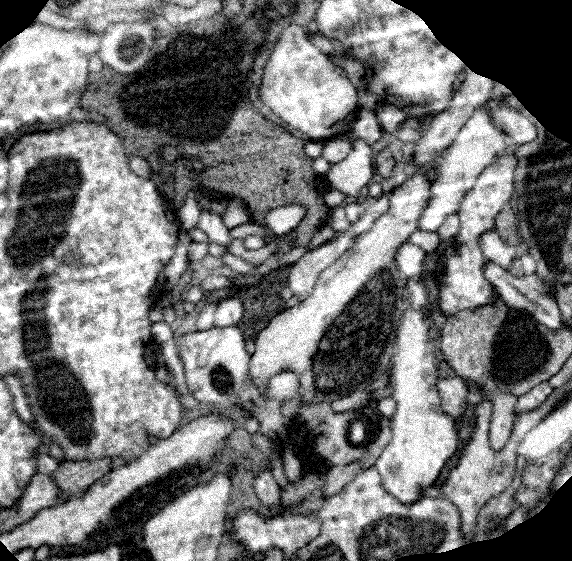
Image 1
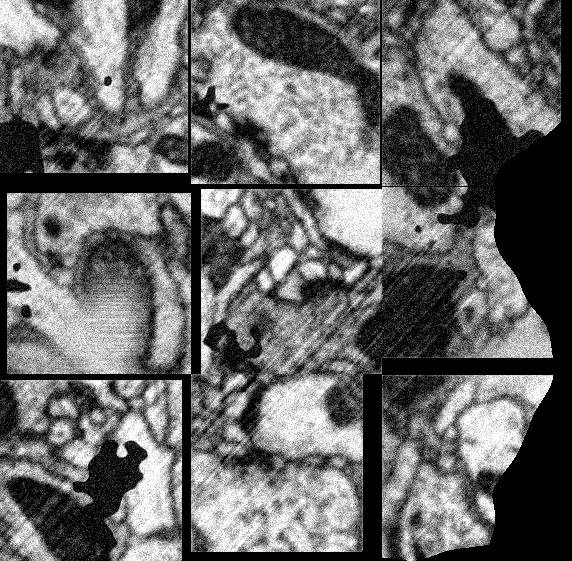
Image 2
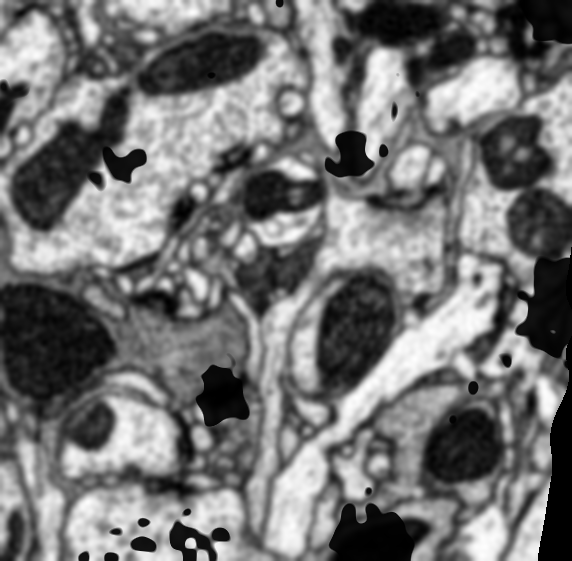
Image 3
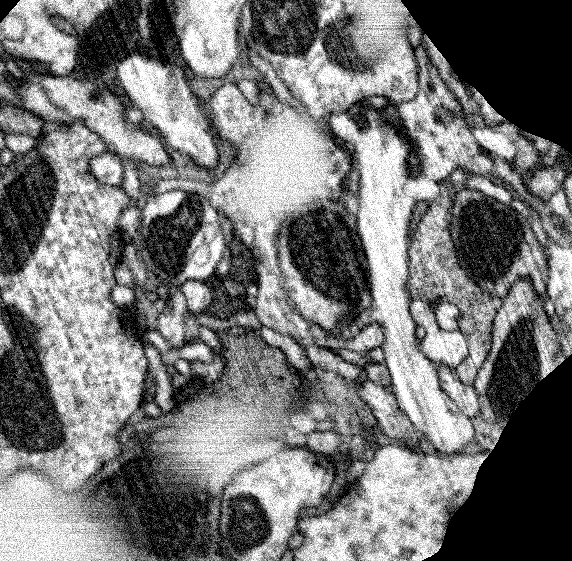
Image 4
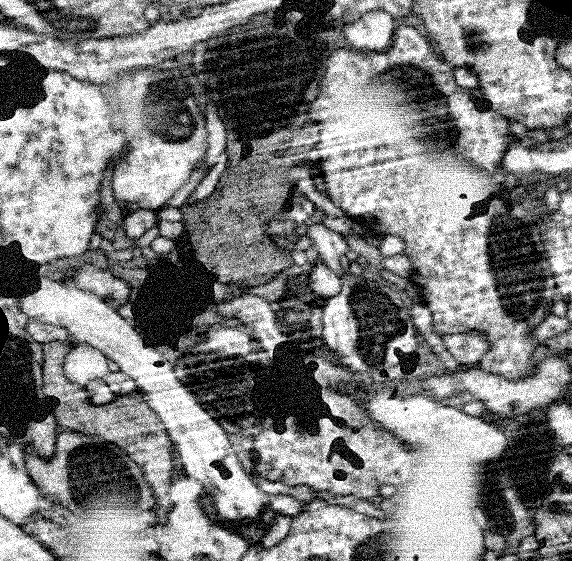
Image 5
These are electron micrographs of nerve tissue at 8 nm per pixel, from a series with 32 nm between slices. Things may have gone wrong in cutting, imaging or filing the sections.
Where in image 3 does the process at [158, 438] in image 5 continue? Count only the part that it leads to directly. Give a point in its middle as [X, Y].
[410, 423]

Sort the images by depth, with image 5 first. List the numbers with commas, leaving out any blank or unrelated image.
5, 4, 3, 2, 1

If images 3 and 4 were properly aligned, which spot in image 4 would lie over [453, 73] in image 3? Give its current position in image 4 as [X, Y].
[183, 21]

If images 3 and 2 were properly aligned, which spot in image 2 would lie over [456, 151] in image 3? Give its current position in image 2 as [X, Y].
[27, 88]

